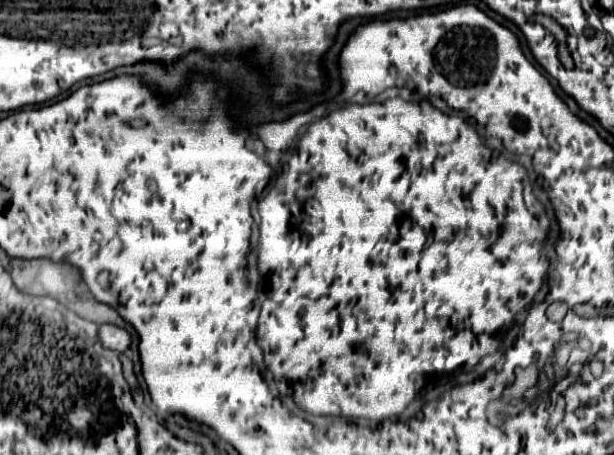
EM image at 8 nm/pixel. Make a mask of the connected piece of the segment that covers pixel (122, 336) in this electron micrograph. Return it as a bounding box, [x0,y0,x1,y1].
[97,325,131,351]

